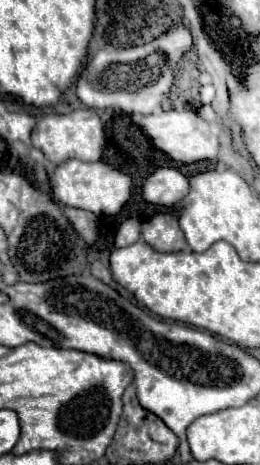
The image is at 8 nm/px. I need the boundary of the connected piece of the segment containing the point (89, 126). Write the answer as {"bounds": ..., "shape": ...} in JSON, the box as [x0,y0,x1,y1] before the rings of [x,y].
{"bounds":[32,109,104,165],"shape":[[[76,109],[66,115],[42,115],[32,131],[32,145],[40,149],[54,165],[68,159],[100,161],[104,147],[104,125],[92,109]]]}

